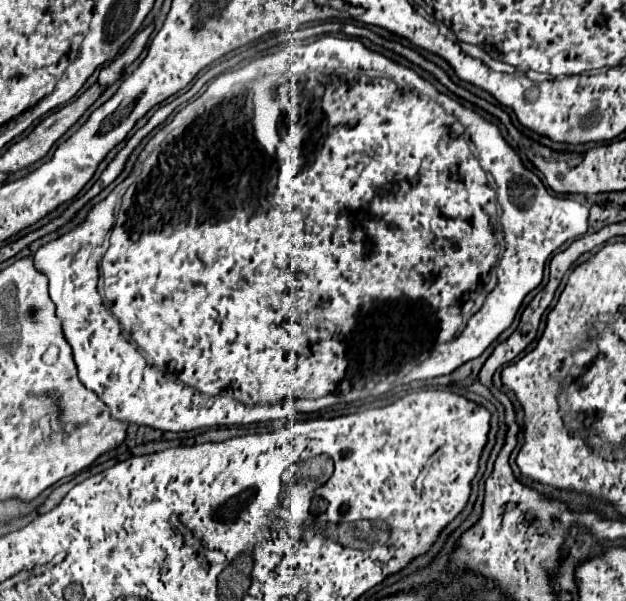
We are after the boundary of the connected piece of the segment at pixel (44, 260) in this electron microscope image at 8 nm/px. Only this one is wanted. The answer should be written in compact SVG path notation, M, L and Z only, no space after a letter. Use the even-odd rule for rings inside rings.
M321 36L321 38L317 38L317 40L315 40L315 42L311 42L311 44L303 44L303 46L299 46L299 44L297 44L297 42L287 42L287 44L285 44L285 48L281 48L281 50L279 50L279 52L275 52L275 54L267 54L267 56L261 56L261 58L257 58L257 60L251 60L251 62L249 62L249 64L247 64L247 66L243 66L243 68L239 68L239 70L231 70L231 72L225 72L225 74L221 74L221 76L217 76L217 78L215 78L215 80L213 80L213 82L211 82L211 84L209 84L209 88L207 88L207 90L205 90L205 92L203 92L203 94L201 94L201 96L199 96L199 98L197 98L197 100L193 100L193 102L189 102L189 104L187 104L187 106L185 106L185 108L183 108L183 110L181 110L181 114L197 114L197 116L175 116L175 118L173 118L173 122L171 122L171 124L167 124L167 126L165 126L165 128L163 128L163 130L161 130L161 132L159 132L159 134L155 134L155 136L153 136L153 140L151 140L151 144L149 144L149 146L153 146L153 150L151 150L151 152L149 152L149 154L147 154L147 158L145 158L145 160L143 160L143 164L141 164L141 172L140 172L140 170L139 170L139 168L138 168L138 167L135 167L135 168L134 168L134 170L133 170L133 171L132 171L132 173L131 173L131 174L130 174L130 175L129 175L129 176L128 176L128 177L127 177L127 178L126 178L126 179L125 179L125 180L124 180L124 181L123 181L123 182L122 182L122 183L121 183L121 184L119 184L119 185L118 185L118 186L117 186L117 187L116 187L116 188L115 188L115 189L114 189L114 190L113 190L113 191L112 191L112 192L111 192L111 193L110 193L110 194L109 194L109 195L108 195L108 196L107 196L107 197L106 197L106 198L105 198L105 199L104 199L104 200L102 200L102 201L101 201L101 202L99 202L99 204L97 204L97 206L95 206L95 208L93 208L93 210L91 210L91 212L89 212L89 216L87 216L87 220L85 220L85 222L83 222L83 224L79 224L79 226L77 226L77 228L73 228L73 230L71 230L71 232L69 232L69 234L65 234L65 236L61 236L61 238L57 238L57 240L53 240L53 242L49 242L49 244L45 244L45 246L41 246L41 248L39 248L39 250L37 250L37 252L35 252L35 256L33 256L33 264L35 264L35 268L37 268L37 270L39 270L39 272L41 272L41 274L45 274L45 276L47 276L47 280L49 280L49 296L51 296L51 300L53 300L53 302L55 302L55 306L57 306L57 316L59 316L59 318L61 318L61 324L63 324L63 334L65 334L65 340L67 340L67 342L69 342L69 346L71 346L71 350L73 350L73 360L75 360L75 364L77 364L77 370L79 370L79 380L81 380L81 382L83 382L83 386L85 386L85 388L89 388L89 390L93 390L93 392L95 392L95 394L97 394L97 396L99 396L99 398L101 398L101 400L103 400L103 402L105 402L105 404L107 404L107 406L109 406L109 410L111 410L111 416L113 416L113 418L115 418L115 420L121 420L121 422L127 422L127 424L143 424L143 426L151 426L151 428L155 428L155 430L163 430L163 432L191 432L191 430L197 430L197 428L209 428L209 426L245 426L245 424L253 424L253 422L267 422L267 420L275 420L275 418L279 418L279 416L281 416L281 412L269 412L269 408L271 408L271 406L273 406L273 404L279 404L279 402L295 402L295 400L317 400L317 398L321 398L321 396L331 396L331 394L333 394L333 396L339 396L339 402L345 402L345 404L347 404L347 402L355 402L355 400L363 400L363 398L367 398L367 396L377 396L377 394L383 394L383 392L387 392L387 390L389 390L389 388L391 388L391 386L399 386L399 384L407 384L407 382L413 382L413 380L425 380L425 378L435 378L435 376L443 376L443 374L451 374L451 372L453 372L453 370L457 370L457 368L459 368L459 366L461 366L461 364L465 364L465 362L469 362L469 360L473 360L473 358L477 358L477 356L481 356L481 354L483 354L483 352L485 352L485 350L487 350L487 348L489 348L489 346L491 346L491 342L493 342L493 340L495 340L495 338L497 338L497 336L499 336L499 334L501 334L501 332L503 332L503 330L505 330L505 328L509 328L509 326L511 326L511 322L513 322L513 318L515 318L515 314L517 314L517 310L519 310L519 306L521 306L521 302L523 302L523 298L525 298L525 296L527 296L527 294L529 294L529 292L531 292L531 290L533 290L533 288L537 288L537 286L539 286L539 284L541 284L541 280L543 280L543 268L545 268L545 262L547 262L547 258L549 258L549 256L551 256L551 254L553 254L553 252L555 252L555 250L557 250L557 248L561 248L561 246L563 246L563 244L565 244L565 242L567 242L567 240L575 240L575 238L579 238L579 236L583 236L583 234L585 234L585 232L587 232L587 216L589 216L589 210L587 210L587 208L585 208L585 206L583 206L583 204L579 204L579 202L575 202L575 200L571 200L571 198L567 198L567 196L553 196L553 194L551 194L551 190L549 190L549 188L545 188L545 184L543 184L543 182L541 182L541 180L539 180L539 176L537 176L537 174L535 174L535 172L531 172L531 170L525 170L525 166L523 166L523 162L521 162L521 158L519 158L519 154L517 154L517 152L515 152L515 150L513 150L513 148L511 148L511 146L509 146L509 144L507 144L507 142L505 142L505 140L503 140L503 136L501 136L501 132L499 132L499 128L497 128L497 126L495 126L495 124L489 124L489 122L487 122L487 120L483 120L483 118L481 118L481 116L479 116L479 114L475 114L475 112L473 112L473 110L467 110L467 108L463 108L463 106L461 106L461 104L459 104L459 102L455 102L455 100L451 100L451 98L449 98L449 96L445 96L445 94L439 94L439 92L437 92L437 90L435 90L435 88L433 88L433 86L431 86L431 84L429 84L429 82L427 82L427 80L423 80L423 78L421 78L421 76L419 76L419 74L415 74L415 72L413 72L413 70L411 70L411 68L405 68L405 66L401 66L401 64L397 64L397 62L393 62L393 60L389 60L389 58L385 58L385 56L381 56L381 54L379 54L379 52L371 52L371 50L367 50L367 48L365 48L365 46L363 46L363 44L361 44L361 42L359 42L359 40L355 40L355 38L347 38L347 36ZM269 142L271 142L271 148L273 148L273 168L271 168L271 154L269 154L269 152L267 152L267 150L265 150L265 148L269 148ZM497 224L501 224L501 232L503 232L503 236L505 236L505 250L503 250L503 254L501 254L501 260L499 260L499 252L501 252L501 250L499 250L499 242L497 242L497 236L495 236L495 232L497 232ZM109 230L111 230L111 236L109 236L109 248L107 248L107 250L105 250L105 246L103 246L103 242L105 242L105 236L107 236L107 232L109 232ZM497 260L499 260L499 274L497 274L497 276L499 276L499 280L497 280L497 284L495 284L495 288L493 288L493 290L491 290L491 292L489 292L489 294L487 294L487 298L485 298L485 300L483 300L483 304L481 304L481 308L479 308L479 310L477 310L477 312L473 312L473 306L475 306L475 292L477 292L477 286L479 286L479 284L481 284L481 272L491 272L491 268L493 268L493 266L495 266L495 264L497 264ZM101 276L103 276L103 294L105 294L105 304L103 304L103 298L101 298L101 294L99 294L99 278L101 278ZM363 354L365 354L365 370L363 370L363 366L361 366L361 362L359 362L359 360L357 360L357 356L363 356Z

